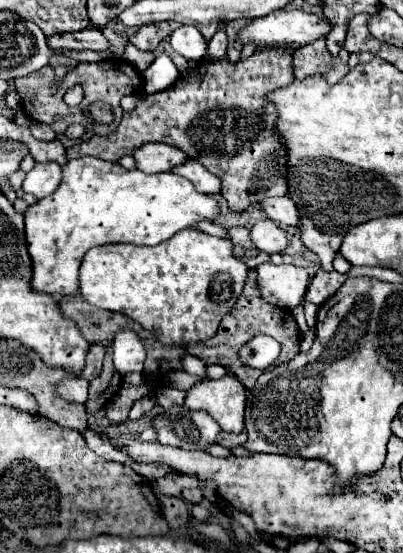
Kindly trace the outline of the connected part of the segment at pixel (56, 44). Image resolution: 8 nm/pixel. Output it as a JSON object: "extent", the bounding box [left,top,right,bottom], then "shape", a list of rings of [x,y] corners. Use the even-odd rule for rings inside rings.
{"extent":[48,27,110,51],"shape":[[[90,27],[78,33],[64,33],[48,37],[48,45],[56,51],[60,49],[92,49],[92,51],[108,51],[110,41],[100,33],[100,29]]]}

